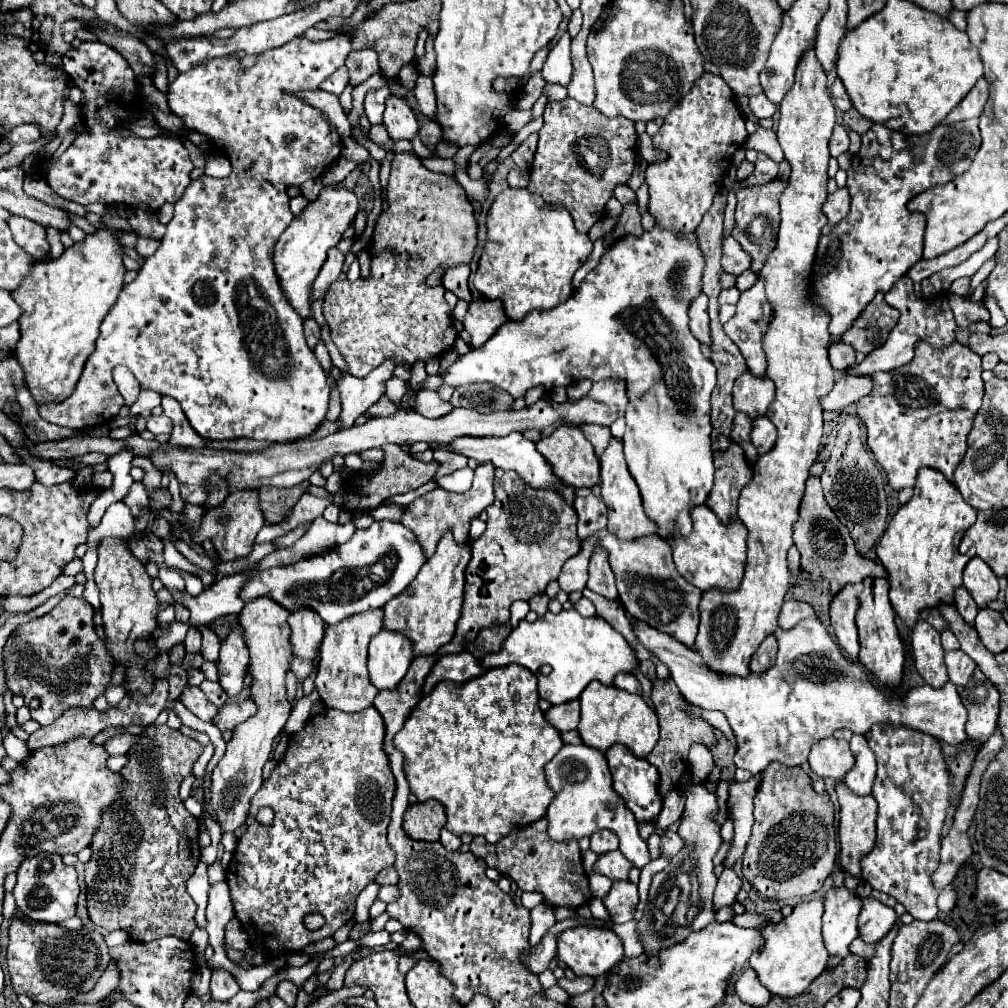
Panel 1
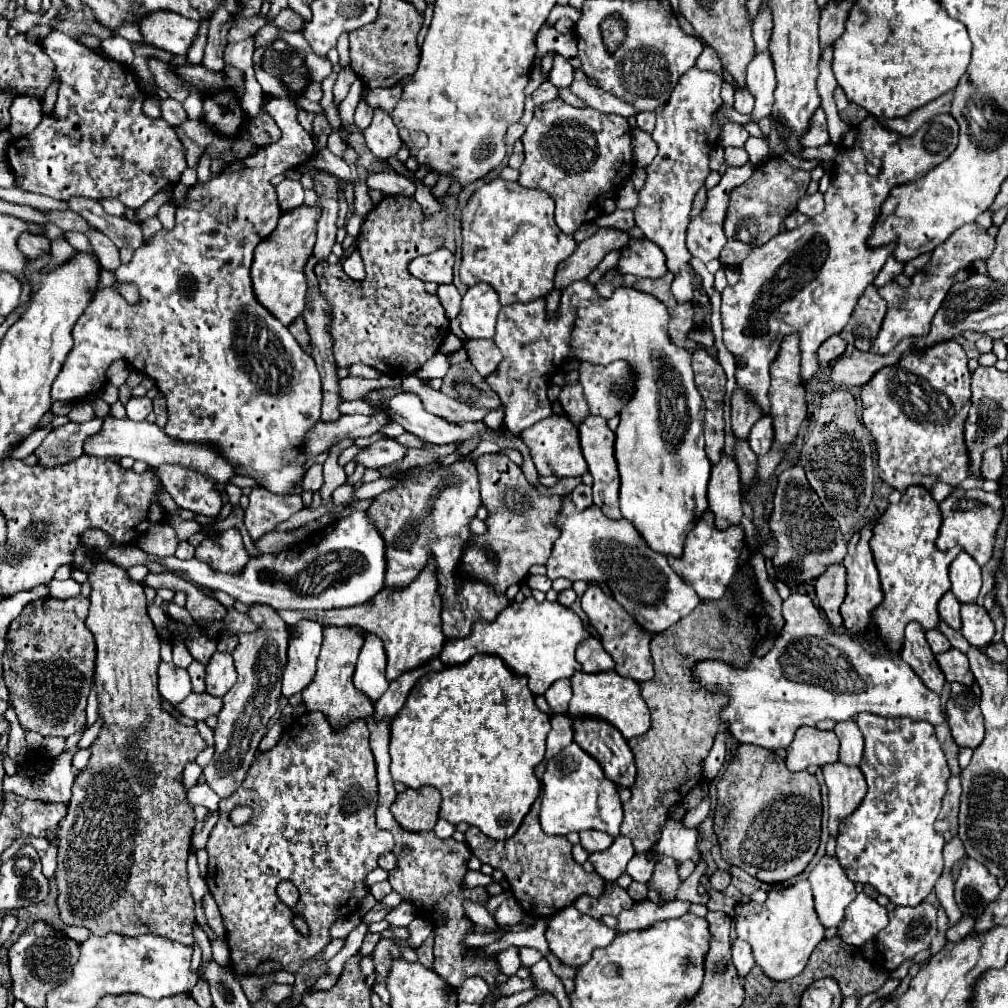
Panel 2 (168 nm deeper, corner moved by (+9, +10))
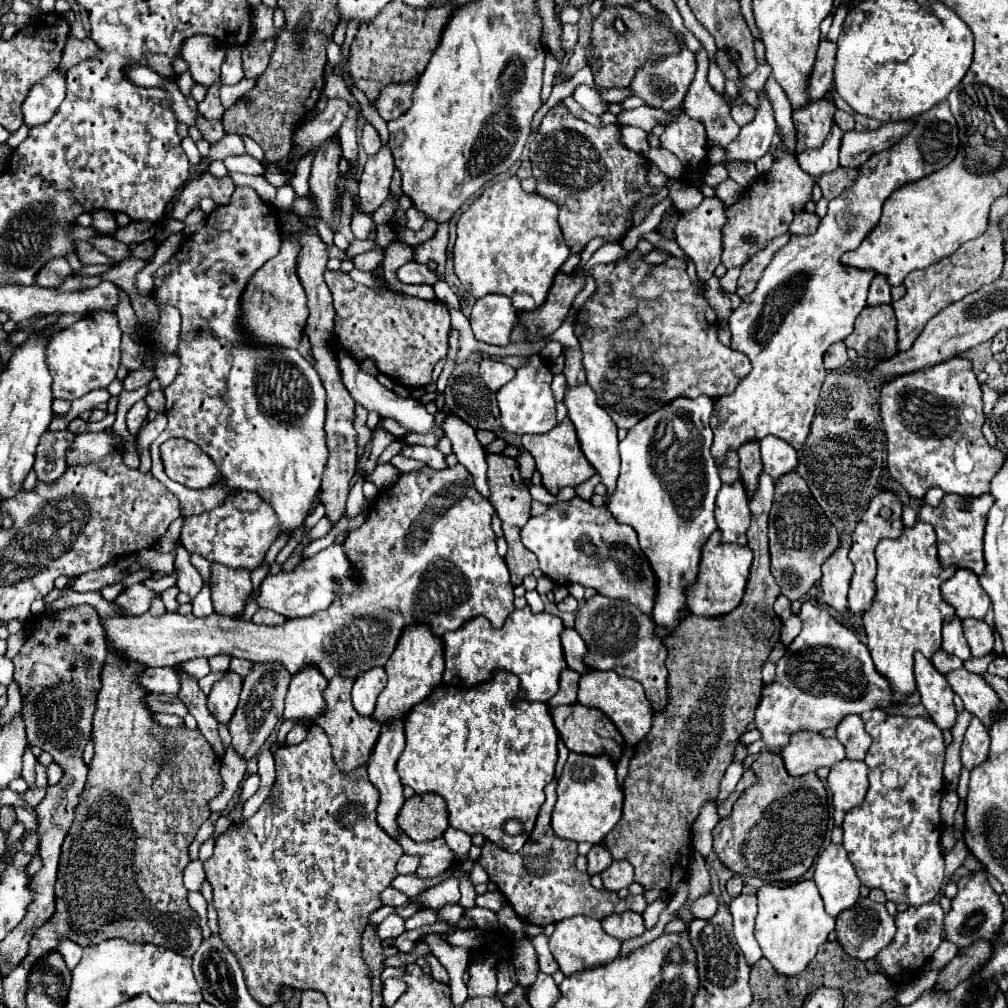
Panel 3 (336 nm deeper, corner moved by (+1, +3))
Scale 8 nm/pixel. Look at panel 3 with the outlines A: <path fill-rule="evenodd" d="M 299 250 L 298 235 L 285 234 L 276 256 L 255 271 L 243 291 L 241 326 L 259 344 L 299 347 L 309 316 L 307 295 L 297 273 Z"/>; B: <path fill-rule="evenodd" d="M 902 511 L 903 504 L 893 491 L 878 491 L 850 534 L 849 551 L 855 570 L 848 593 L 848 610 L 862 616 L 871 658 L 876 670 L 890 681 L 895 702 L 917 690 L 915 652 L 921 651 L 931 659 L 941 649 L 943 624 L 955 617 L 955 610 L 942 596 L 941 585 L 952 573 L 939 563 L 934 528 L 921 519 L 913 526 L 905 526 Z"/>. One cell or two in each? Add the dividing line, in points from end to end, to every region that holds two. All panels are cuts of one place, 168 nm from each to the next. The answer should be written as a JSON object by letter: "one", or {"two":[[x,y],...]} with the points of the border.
{"A":"one","B":{"two":[[905,526],[897,537],[885,537],[875,546],[875,594],[869,609],[860,615]]}}

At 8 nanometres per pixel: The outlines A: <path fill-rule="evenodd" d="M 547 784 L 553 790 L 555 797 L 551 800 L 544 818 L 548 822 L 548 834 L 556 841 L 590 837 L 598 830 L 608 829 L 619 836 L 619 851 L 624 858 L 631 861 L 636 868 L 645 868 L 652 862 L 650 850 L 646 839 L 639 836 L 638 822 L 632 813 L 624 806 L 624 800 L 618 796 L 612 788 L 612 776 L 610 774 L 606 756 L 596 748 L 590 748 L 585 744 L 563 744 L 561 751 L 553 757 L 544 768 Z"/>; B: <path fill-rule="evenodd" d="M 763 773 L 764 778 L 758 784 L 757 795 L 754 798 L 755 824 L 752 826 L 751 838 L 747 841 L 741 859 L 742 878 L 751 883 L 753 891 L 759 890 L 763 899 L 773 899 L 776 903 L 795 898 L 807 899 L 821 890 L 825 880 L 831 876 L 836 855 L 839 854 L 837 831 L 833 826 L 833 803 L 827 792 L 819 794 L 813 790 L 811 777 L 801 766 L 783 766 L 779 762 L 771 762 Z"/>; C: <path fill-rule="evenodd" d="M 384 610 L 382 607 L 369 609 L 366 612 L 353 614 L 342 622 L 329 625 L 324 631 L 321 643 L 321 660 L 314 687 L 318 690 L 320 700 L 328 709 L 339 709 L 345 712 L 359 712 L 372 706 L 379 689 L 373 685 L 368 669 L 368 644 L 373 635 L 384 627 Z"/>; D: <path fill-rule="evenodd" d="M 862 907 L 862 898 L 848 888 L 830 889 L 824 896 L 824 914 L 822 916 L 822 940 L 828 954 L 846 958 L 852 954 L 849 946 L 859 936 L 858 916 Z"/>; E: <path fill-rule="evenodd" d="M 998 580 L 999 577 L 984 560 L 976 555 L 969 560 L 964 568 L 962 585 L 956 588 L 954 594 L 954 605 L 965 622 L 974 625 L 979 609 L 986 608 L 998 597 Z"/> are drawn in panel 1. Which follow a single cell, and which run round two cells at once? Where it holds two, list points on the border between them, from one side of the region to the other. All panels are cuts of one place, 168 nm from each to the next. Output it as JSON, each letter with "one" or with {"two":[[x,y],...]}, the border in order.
{"A":"one","B":"one","C":"one","D":"one","E":{"two":[[961,585],[967,590],[979,608]]}}

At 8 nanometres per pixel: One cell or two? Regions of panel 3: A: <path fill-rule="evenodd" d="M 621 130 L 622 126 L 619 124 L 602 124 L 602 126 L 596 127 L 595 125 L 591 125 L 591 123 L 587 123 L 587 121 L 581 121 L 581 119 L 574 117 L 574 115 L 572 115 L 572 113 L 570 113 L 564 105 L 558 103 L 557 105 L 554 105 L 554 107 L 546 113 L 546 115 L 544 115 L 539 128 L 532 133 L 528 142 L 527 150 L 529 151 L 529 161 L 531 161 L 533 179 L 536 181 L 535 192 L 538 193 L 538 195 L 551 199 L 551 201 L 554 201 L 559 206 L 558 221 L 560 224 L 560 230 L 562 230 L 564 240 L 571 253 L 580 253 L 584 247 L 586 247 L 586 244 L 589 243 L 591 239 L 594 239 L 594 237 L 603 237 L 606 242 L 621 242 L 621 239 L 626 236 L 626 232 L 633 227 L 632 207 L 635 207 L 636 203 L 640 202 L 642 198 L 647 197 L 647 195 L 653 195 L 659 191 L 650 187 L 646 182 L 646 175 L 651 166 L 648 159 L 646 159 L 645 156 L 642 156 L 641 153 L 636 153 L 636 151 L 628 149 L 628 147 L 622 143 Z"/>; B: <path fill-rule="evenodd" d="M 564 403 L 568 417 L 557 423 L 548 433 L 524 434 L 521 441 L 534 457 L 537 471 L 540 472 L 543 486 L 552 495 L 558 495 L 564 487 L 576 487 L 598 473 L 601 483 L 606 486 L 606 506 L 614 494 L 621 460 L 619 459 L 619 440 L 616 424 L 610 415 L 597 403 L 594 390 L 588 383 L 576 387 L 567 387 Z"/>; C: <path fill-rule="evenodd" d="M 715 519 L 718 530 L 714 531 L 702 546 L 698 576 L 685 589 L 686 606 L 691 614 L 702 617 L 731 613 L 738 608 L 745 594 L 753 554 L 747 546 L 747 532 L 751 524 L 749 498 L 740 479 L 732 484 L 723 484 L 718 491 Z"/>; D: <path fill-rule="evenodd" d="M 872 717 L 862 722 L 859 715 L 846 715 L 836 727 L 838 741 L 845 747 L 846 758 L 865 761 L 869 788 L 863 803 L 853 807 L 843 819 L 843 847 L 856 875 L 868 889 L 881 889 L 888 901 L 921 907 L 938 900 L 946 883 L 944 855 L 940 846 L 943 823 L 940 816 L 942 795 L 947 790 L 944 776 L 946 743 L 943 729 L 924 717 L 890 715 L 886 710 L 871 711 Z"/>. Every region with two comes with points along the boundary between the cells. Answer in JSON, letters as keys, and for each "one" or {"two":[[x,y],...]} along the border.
{"A":"one","B":{"two":[[568,416],[574,427],[584,458],[596,472]]},"C":{"two":[[719,529],[723,542],[737,542],[740,545],[746,546]]},"D":{"two":[[865,723],[864,729],[871,742],[863,760]]}}

